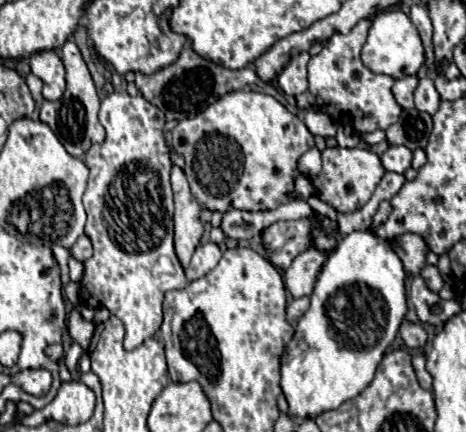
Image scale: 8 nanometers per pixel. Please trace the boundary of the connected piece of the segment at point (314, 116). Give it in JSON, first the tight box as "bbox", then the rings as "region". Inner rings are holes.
{"bbox":[304,109,336,137],"region":[[[318,109],[306,111],[304,123],[312,135],[320,135],[320,137],[334,137],[336,135],[336,123]]]}

